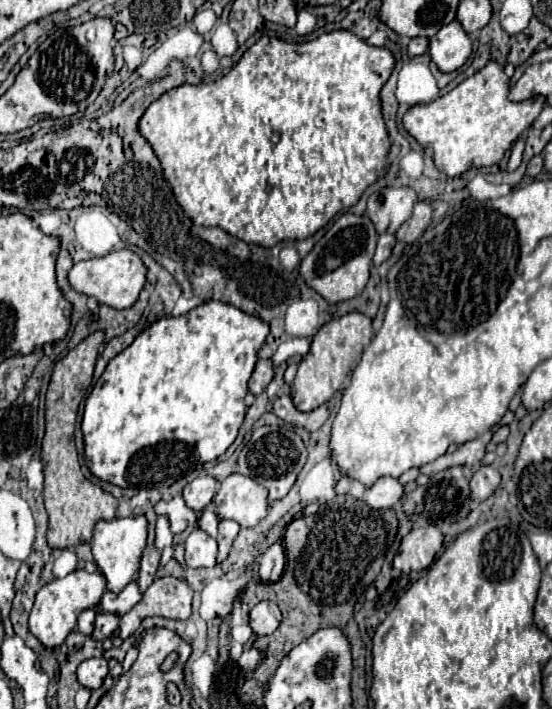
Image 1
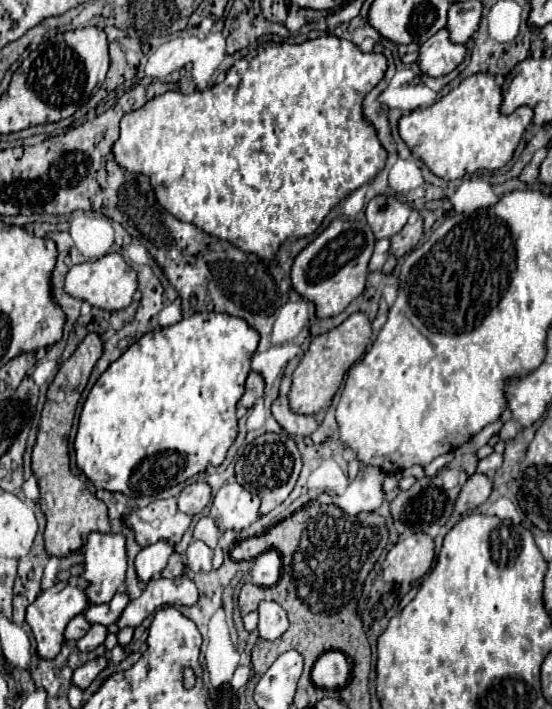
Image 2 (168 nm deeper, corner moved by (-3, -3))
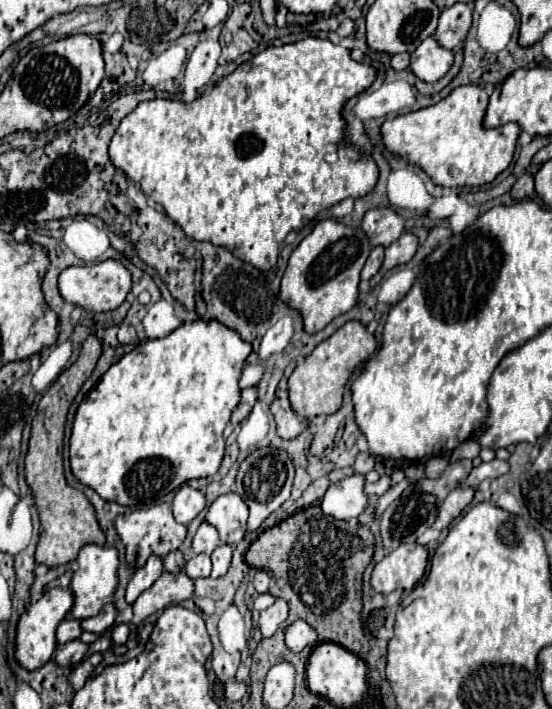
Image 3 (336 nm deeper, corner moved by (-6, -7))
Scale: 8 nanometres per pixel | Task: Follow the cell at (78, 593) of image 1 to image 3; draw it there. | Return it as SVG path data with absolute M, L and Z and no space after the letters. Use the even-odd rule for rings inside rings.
M55 587L55 589L45 591L45 595L21 615L21 619L17 623L17 653L15 653L15 657L25 669L29 669L29 671L39 669L53 657L55 647L57 647L57 637L55 637L57 627L69 615L73 603L75 603L75 595L71 589Z

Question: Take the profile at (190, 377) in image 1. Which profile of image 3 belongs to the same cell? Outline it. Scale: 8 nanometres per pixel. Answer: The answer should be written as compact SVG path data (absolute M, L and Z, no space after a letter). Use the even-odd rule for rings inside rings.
M215 319L183 323L163 339L139 343L81 401L69 445L73 475L107 501L141 507L151 507L189 479L215 475L225 455L223 431L241 399L239 377L251 351L251 343Z

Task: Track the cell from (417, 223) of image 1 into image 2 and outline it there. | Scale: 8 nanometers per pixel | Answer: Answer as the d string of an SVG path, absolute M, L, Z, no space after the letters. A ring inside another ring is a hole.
M418 219L414 225L404 225L404 229L390 239L390 251L396 259L400 259L406 253L410 253L420 239L422 239L422 219Z

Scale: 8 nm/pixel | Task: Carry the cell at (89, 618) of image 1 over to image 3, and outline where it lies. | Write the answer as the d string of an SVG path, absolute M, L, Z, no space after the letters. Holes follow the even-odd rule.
M65 619L57 627L57 643L69 643L73 639L79 639L81 633L83 633L83 629L81 629L81 621L79 619Z

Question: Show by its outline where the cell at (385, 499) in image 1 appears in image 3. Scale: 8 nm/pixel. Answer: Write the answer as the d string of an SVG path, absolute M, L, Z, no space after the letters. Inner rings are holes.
M355 473L327 489L321 501L321 509L325 515L351 521L367 509L367 501L369 497L365 493L365 475Z

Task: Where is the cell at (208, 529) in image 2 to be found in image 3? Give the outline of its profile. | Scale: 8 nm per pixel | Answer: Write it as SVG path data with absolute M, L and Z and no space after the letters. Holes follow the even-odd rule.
M201 523L201 527L197 529L195 537L193 537L193 551L195 553L213 553L217 547L221 545L219 533L213 525L209 523Z

